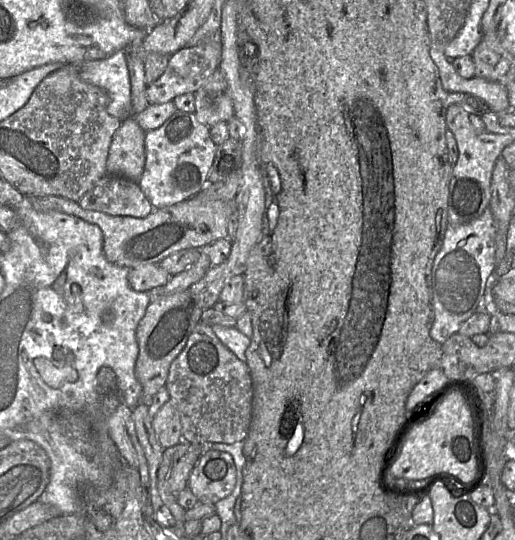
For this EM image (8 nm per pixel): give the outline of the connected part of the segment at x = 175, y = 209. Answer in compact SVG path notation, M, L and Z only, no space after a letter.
M59 196L28 198L33 209L41 212L58 211L97 225L103 233L103 253L118 266L133 268L158 264L166 257L184 249L202 248L218 239L227 238L227 222L234 213L234 203L220 200L190 198L169 207L155 209L145 218L110 216L83 209L78 202Z

